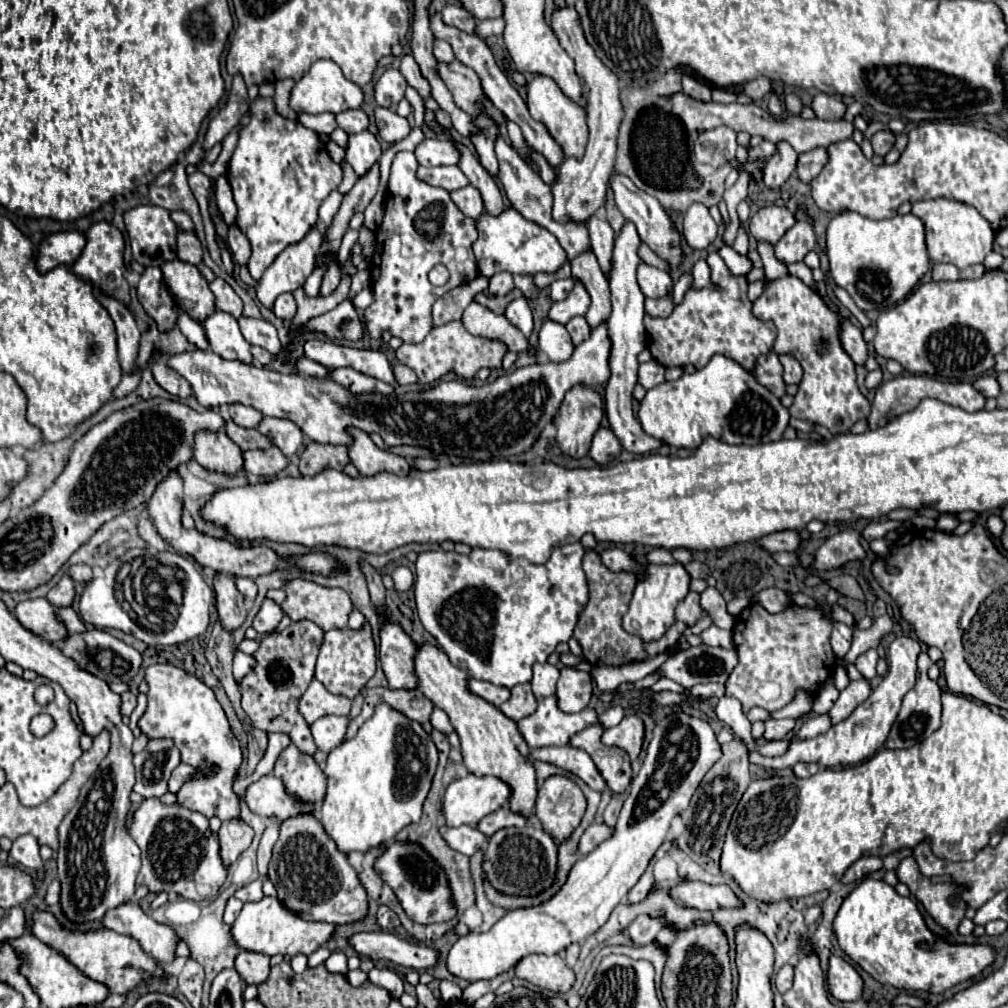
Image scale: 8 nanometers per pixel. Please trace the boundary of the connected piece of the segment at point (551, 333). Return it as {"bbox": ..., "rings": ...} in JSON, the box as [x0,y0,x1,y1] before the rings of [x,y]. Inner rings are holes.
{"bbox":[538,319,574,363],"rings":[[[550,319],[540,329],[538,345],[540,345],[540,351],[554,363],[568,361],[570,353],[574,351],[574,345],[572,345],[572,339],[570,339],[566,327],[556,321],[550,321]]]}

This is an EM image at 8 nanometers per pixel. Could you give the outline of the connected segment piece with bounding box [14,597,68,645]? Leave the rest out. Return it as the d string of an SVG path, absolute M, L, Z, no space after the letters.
M42 597L20 601L14 609L14 615L22 627L30 629L36 637L42 637L54 645L60 645L62 639L68 635L64 625L56 619L54 607Z

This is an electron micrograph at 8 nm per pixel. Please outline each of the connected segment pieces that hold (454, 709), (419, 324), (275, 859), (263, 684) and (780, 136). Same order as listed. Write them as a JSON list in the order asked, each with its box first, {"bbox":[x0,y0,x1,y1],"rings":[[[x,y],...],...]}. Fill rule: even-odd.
[{"bbox":[414,643,536,815],"rings":[[[430,643],[418,645],[414,655],[414,671],[418,677],[418,689],[450,717],[460,737],[466,769],[478,777],[494,775],[508,783],[512,789],[510,809],[522,815],[532,815],[536,803],[536,773],[532,763],[528,761],[530,749],[522,739],[516,723],[508,719],[498,707],[474,695],[468,689],[468,673],[464,669],[454,667],[440,647],[434,647]]]},{"bbox":[364,151,478,343],"rings":[[[398,151],[394,155],[386,211],[378,227],[372,257],[372,291],[376,299],[364,313],[366,333],[374,339],[390,329],[404,343],[424,341],[432,329],[434,301],[478,275],[472,253],[472,245],[478,239],[478,225],[474,225],[474,219],[462,215],[446,189],[418,181],[416,169],[418,161],[412,151]],[[438,263],[450,271],[450,281],[442,287],[434,287],[428,281],[428,271]]]},{"bbox":[268,815,368,925],"rings":[[[296,815],[282,821],[280,837],[274,845],[268,877],[278,891],[278,899],[306,921],[326,921],[346,925],[358,921],[368,911],[366,891],[358,873],[350,867],[344,853],[338,853],[322,823],[312,815]]]},{"bbox":[240,621,324,757],"rings":[[[312,621],[290,623],[280,635],[268,635],[260,641],[260,649],[254,653],[258,665],[240,681],[242,707],[252,725],[266,733],[288,733],[292,743],[310,757],[314,757],[318,747],[314,745],[310,725],[306,725],[306,719],[298,713],[298,697],[302,697],[314,679],[314,665],[322,637],[324,631]]]},{"bbox":[670,93,854,153],"rings":[[[672,93],[670,95],[670,103],[672,103],[672,113],[678,115],[686,129],[690,131],[706,131],[706,129],[714,129],[720,125],[728,125],[734,131],[746,131],[750,135],[760,135],[772,143],[776,141],[788,141],[798,153],[806,153],[810,149],[816,147],[828,147],[836,141],[844,141],[844,139],[852,139],[854,135],[854,125],[850,121],[824,121],[824,119],[802,119],[802,117],[788,117],[788,119],[774,119],[770,113],[766,113],[764,109],[760,109],[758,105],[750,103],[750,105],[740,105],[740,103],[704,103],[704,101],[694,101],[692,97],[686,97],[686,93]]]}]

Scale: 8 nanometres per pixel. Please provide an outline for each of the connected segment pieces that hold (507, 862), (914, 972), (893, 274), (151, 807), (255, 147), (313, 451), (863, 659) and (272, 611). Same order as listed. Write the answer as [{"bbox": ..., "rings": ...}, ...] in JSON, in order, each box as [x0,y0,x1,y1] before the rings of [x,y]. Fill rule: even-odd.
[{"bbox":[482,817,558,897],"rings":[[[532,817],[524,827],[500,829],[488,841],[488,849],[482,861],[482,877],[504,895],[534,897],[556,883],[558,873],[558,845]]]},{"bbox":[834,879,996,995],"rings":[[[864,879],[844,899],[834,919],[834,933],[840,949],[878,983],[904,991],[940,995],[962,981],[978,977],[996,959],[992,945],[950,943],[934,935],[910,897],[902,897],[888,883],[874,879]]]},{"bbox":[826,211,930,311],"rings":[[[854,211],[838,213],[826,231],[830,273],[838,287],[846,289],[862,311],[884,311],[904,299],[930,267],[922,221],[908,213],[872,221]]]},{"bbox":[128,799,226,903],"rings":[[[144,799],[128,823],[128,833],[142,851],[138,885],[146,885],[150,893],[174,891],[198,903],[218,895],[226,879],[226,867],[218,853],[218,835],[210,831],[202,813],[182,809],[178,803],[166,805],[160,799]]]},{"bbox":[228,99,342,281],"rings":[[[270,99],[252,101],[252,121],[242,129],[238,145],[234,149],[234,155],[228,165],[228,183],[234,193],[234,201],[238,207],[238,219],[236,225],[246,233],[246,237],[252,243],[252,255],[248,261],[248,271],[254,281],[262,277],[262,273],[272,265],[272,261],[286,249],[286,245],[294,245],[306,237],[306,233],[316,225],[318,221],[318,207],[320,203],[330,195],[332,189],[338,189],[342,183],[342,167],[336,165],[326,151],[324,141],[320,141],[320,135],[312,129],[306,129],[298,121],[290,121],[280,117],[274,107],[270,105]]]},{"bbox":[300,443,350,475],"rings":[[[308,443],[300,453],[300,473],[302,475],[316,475],[324,467],[344,469],[344,465],[350,463],[348,449],[344,445],[320,445],[320,443]]]},{"bbox":[854,649,878,681],"rings":[[[868,649],[866,653],[858,655],[858,659],[856,659],[854,665],[856,665],[856,669],[870,681],[870,679],[876,677],[876,661],[878,661],[876,649]]]},{"bbox":[252,599,284,633],"rings":[[[266,599],[258,611],[258,615],[254,617],[254,623],[252,627],[258,631],[258,633],[270,633],[278,627],[278,623],[282,621],[284,613],[280,609],[280,605],[276,605],[274,601]]]}]

